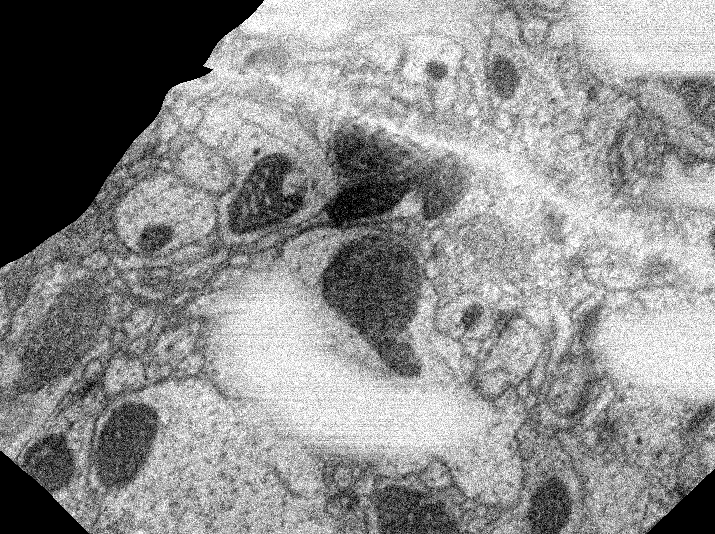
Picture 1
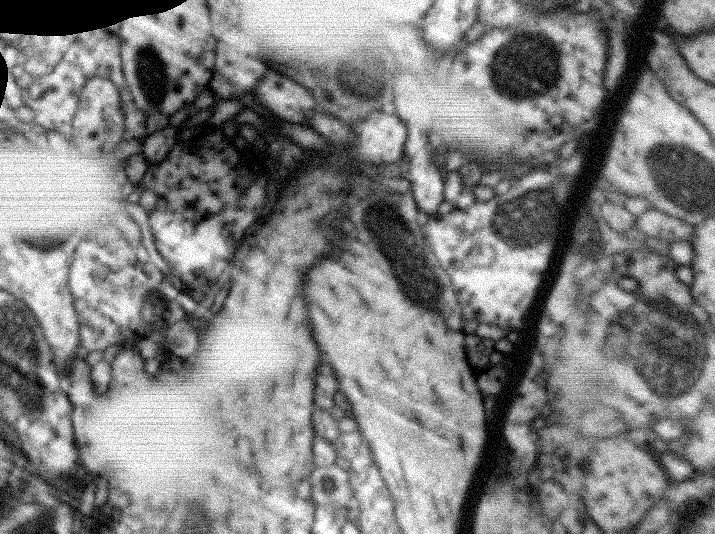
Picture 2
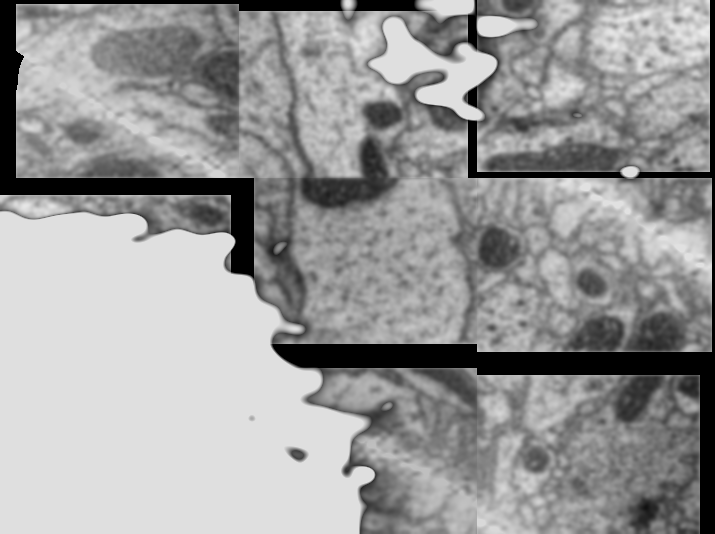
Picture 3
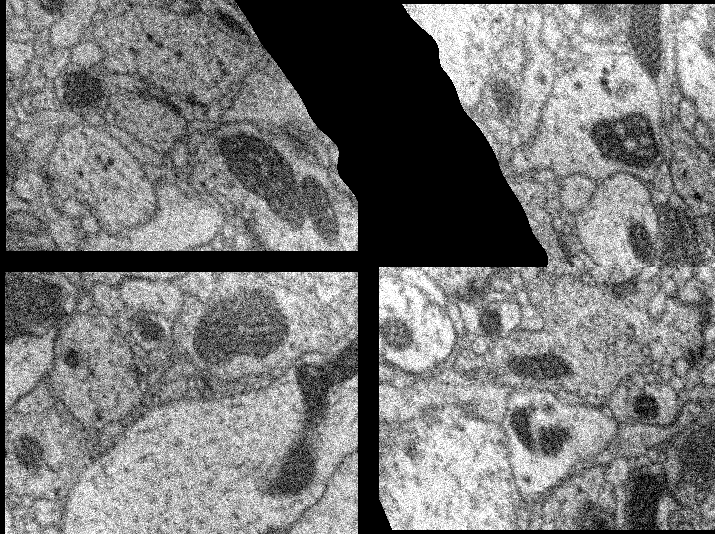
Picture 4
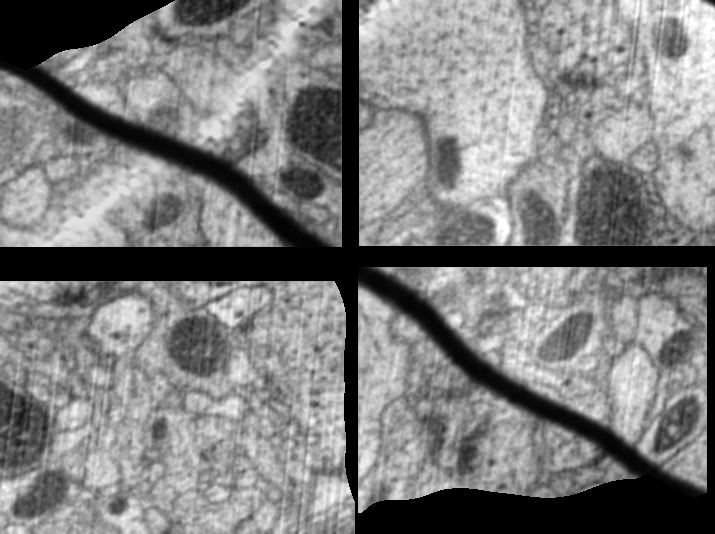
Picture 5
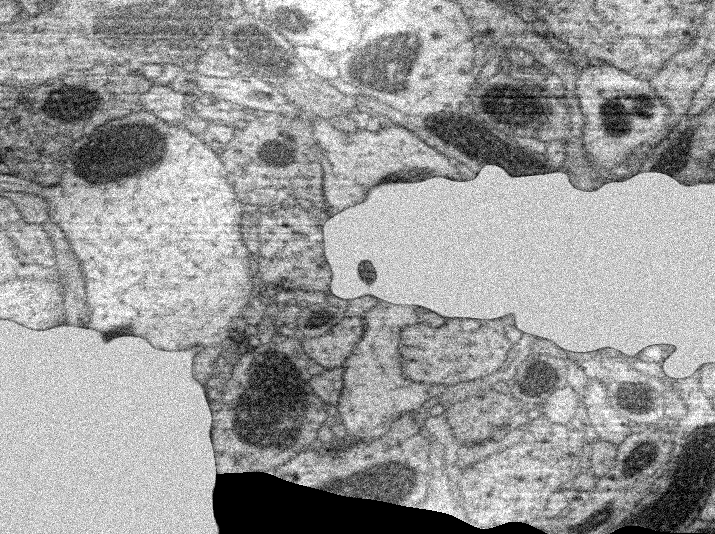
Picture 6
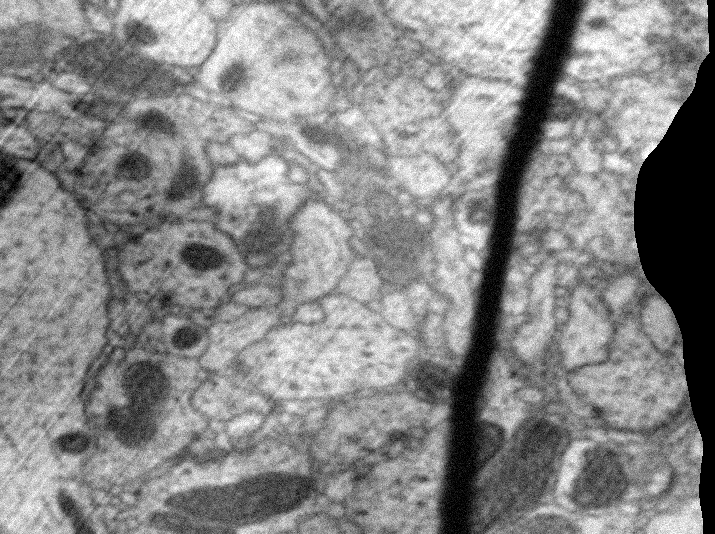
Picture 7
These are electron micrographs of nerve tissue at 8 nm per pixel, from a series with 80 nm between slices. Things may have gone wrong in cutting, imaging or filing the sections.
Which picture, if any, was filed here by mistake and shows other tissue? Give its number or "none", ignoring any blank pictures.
2

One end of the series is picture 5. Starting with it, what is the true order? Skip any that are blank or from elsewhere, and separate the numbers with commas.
5, 1, 6, 4, 3, 7

